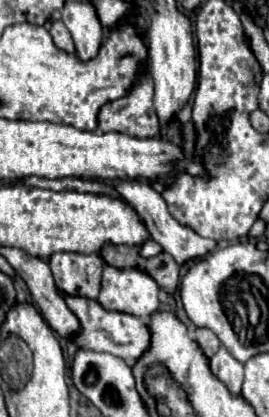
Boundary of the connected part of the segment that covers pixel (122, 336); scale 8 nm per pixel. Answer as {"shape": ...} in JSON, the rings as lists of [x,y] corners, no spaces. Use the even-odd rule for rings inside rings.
{"shape":[[[64,295],[68,307],[78,315],[82,329],[78,331],[78,335],[74,337],[74,343],[82,349],[92,349],[92,351],[106,351],[112,353],[128,363],[136,361],[138,357],[142,357],[148,351],[150,345],[150,327],[146,323],[146,319],[134,317],[134,315],[126,315],[126,313],[116,313],[116,311],[106,311],[100,307],[98,301],[92,299],[84,299],[84,297],[70,297]]]}

